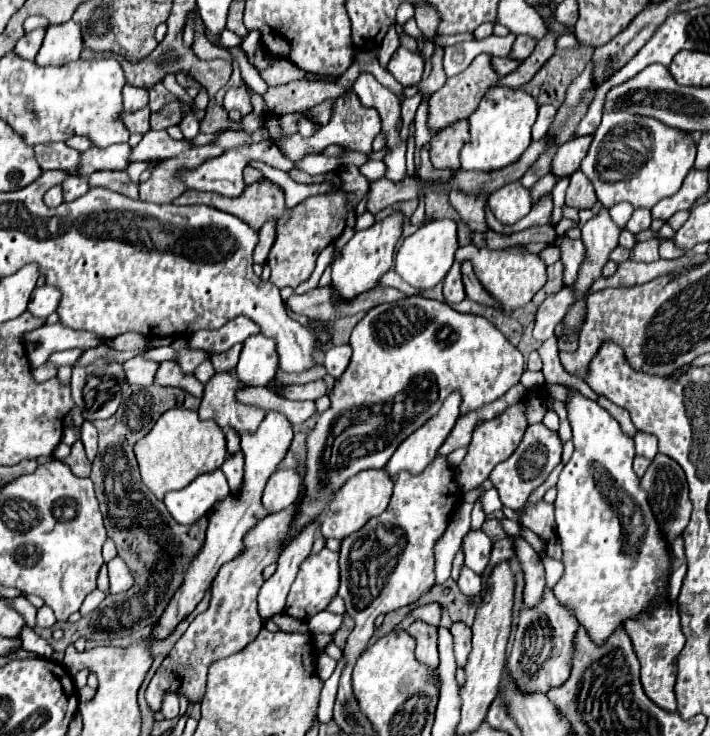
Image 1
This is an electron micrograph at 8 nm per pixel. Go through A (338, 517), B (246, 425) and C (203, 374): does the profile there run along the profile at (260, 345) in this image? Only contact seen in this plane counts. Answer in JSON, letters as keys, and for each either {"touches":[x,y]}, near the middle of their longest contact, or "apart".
{"A":"apart","B":{"touches":[238,378]},"C":"apart"}

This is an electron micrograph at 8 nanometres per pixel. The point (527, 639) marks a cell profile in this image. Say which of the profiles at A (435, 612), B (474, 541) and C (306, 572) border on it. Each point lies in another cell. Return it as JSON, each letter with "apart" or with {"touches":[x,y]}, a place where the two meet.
{"A":"apart","B":"apart","C":"apart"}

